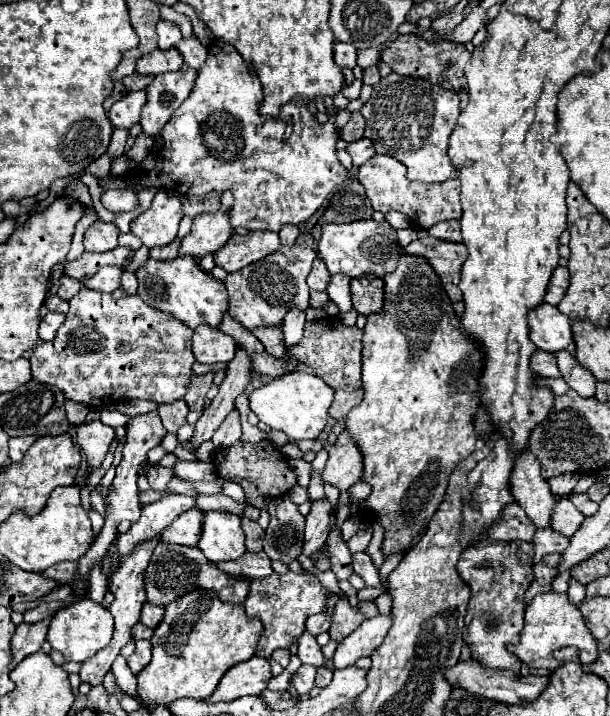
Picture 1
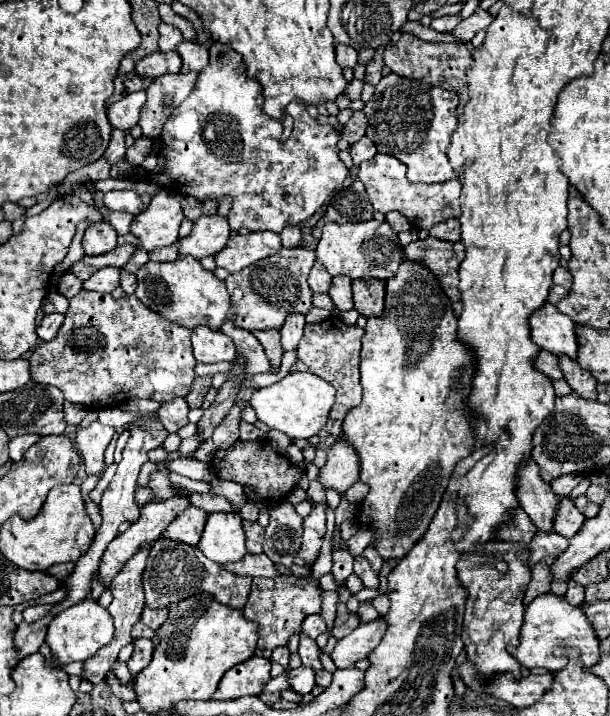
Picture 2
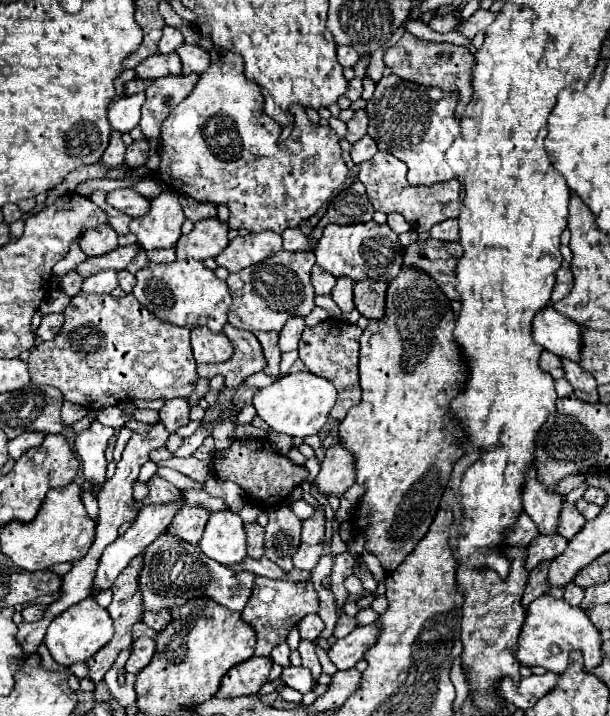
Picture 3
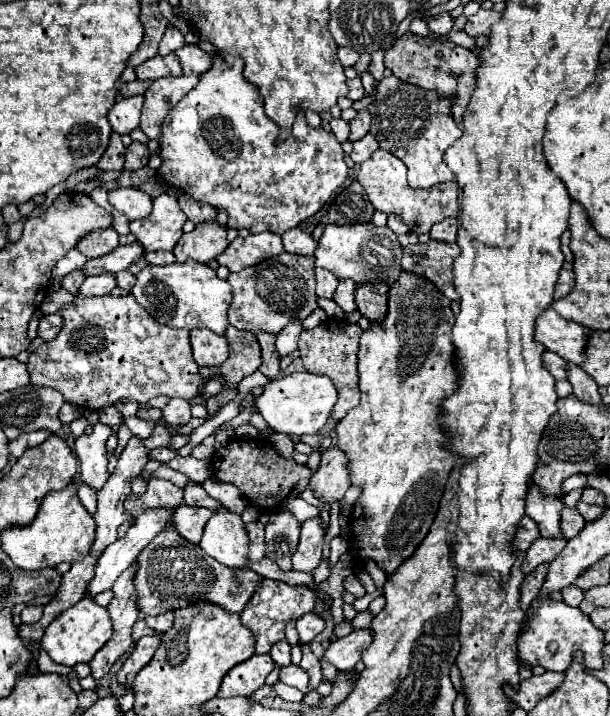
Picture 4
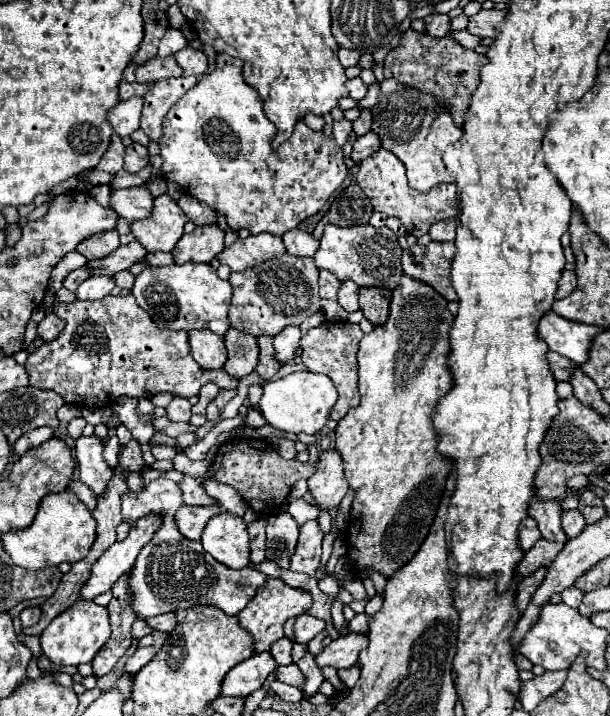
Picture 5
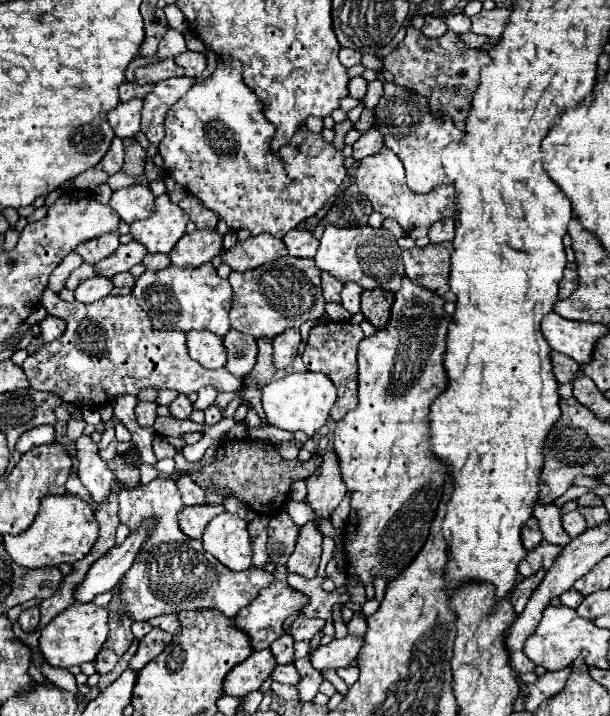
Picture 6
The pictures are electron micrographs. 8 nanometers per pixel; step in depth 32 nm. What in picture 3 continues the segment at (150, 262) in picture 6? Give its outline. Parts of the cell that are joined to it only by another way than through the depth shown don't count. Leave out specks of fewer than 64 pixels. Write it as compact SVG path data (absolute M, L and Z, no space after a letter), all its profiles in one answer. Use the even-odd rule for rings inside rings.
M162 248L162 250L148 252L148 260L150 260L150 262L158 262L158 264L174 262L174 260L176 260L176 250L174 250L174 248Z

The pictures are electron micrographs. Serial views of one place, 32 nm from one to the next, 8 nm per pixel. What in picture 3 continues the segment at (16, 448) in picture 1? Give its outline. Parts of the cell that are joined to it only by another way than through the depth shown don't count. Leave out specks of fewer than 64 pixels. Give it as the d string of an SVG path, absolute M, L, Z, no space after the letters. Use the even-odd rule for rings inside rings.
M28 432L28 434L24 434L24 436L18 436L18 438L10 440L10 458L18 460L28 448L40 444L40 442L44 440L44 436L46 436L46 434L40 434L40 432Z

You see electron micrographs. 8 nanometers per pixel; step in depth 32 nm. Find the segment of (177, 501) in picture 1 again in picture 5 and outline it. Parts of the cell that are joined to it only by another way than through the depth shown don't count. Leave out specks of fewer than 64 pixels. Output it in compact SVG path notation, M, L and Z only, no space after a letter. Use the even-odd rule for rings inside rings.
M148 514L138 520L134 528L130 528L128 536L120 542L114 542L94 564L90 580L84 584L80 598L82 600L92 600L94 596L110 590L114 582L132 568L140 548L152 540L156 528L160 528L160 516Z

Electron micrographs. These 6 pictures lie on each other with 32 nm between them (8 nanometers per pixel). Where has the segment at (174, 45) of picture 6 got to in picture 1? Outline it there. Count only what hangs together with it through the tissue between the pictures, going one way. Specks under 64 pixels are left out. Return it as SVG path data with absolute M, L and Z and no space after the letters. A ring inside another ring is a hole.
M160 18L160 22L156 24L156 34L158 34L158 46L164 50L172 48L182 38L180 28L174 22L168 22L164 18Z

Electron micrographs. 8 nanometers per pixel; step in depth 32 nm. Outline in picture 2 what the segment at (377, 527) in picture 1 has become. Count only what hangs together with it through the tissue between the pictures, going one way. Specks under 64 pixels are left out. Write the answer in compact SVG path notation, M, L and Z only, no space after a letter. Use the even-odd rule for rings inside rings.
M376 539L373 542L371 542L371 544L364 550L363 555L368 560L368 562L370 562L370 566L372 566L372 569L379 576L383 560L381 556L376 552L374 548L375 544L376 544Z

